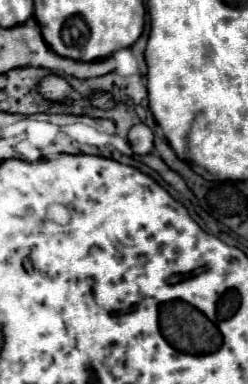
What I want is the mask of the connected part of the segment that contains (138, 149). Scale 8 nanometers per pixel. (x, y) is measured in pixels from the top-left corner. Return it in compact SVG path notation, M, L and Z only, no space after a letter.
M134 125L128 133L130 147L136 155L148 155L152 151L152 131L146 125Z

